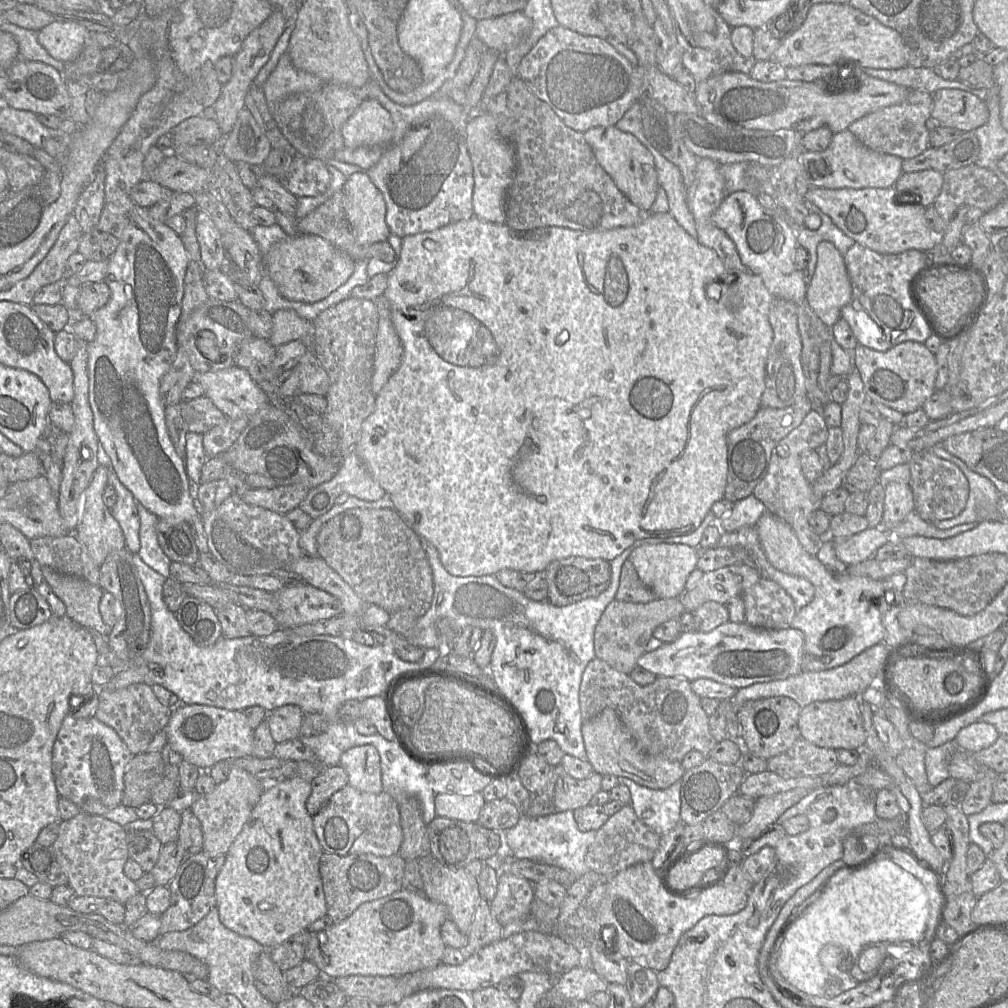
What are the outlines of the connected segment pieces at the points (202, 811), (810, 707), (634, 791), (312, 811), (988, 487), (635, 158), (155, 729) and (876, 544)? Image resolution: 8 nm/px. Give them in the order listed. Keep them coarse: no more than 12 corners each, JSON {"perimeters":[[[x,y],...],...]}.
{"perimeters":[[[232,766],[191,806],[203,852],[226,855],[264,783]],[[859,696],[801,709],[800,737],[822,748],[862,749]],[[626,777],[637,818],[661,835],[681,822],[681,780],[651,789]],[[341,765],[325,768],[311,781],[308,813],[348,784]],[[941,445],[935,456],[955,464],[969,483],[965,509],[933,523],[946,530],[970,522],[1003,521],[1001,494]],[[614,126],[583,132],[598,163],[637,207],[660,187],[652,154]],[[152,686],[97,688],[95,717],[133,755],[146,752],[174,708]],[[881,527],[834,540],[837,557],[848,567],[874,556],[891,541]]]}

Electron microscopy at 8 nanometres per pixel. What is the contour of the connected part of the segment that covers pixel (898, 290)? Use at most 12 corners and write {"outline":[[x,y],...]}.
{"outline":[[924,251],[843,258],[841,309],[858,344],[880,352],[930,332],[909,297]]}

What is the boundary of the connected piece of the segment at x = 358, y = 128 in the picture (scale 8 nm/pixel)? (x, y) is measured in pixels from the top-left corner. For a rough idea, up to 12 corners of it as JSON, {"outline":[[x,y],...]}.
{"outline":[[365,99],[341,128],[344,146],[389,144],[390,113]]}

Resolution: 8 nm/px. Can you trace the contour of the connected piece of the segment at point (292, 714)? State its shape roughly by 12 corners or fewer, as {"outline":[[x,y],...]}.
{"outline":[[296,705],[267,712],[276,743],[299,738],[304,712]]}

